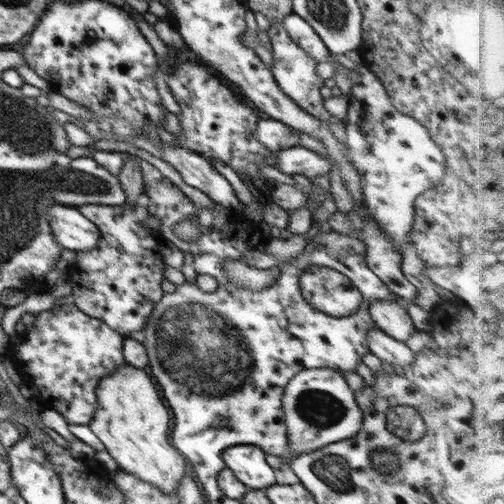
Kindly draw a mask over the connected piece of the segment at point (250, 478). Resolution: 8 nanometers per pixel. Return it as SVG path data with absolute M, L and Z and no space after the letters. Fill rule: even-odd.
M236 445L223 452L228 469L242 484L250 488L266 488L276 484L274 470L264 460L265 452L256 446Z

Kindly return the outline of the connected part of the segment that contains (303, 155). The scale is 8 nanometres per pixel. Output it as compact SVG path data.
M296 145L278 150L277 164L274 167L284 174L302 174L311 179L316 176L329 175L332 165L324 156L302 145Z

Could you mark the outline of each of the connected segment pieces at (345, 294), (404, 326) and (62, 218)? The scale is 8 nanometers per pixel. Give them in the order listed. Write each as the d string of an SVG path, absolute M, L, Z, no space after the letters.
M308 267L301 274L299 285L306 302L333 317L354 314L362 302L362 295L351 280L327 267Z
M377 300L369 304L375 327L391 338L406 342L417 330L405 306L398 302Z
M50 206L48 225L58 244L68 250L84 252L98 244L98 227L74 207Z

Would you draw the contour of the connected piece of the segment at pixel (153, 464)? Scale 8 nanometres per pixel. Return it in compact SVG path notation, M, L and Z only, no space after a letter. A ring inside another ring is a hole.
M128 364L121 366L114 374L101 378L96 398L96 410L87 425L116 460L118 471L149 482L163 493L177 493L182 477L185 476L186 460L168 442L168 410L150 376L144 369Z

